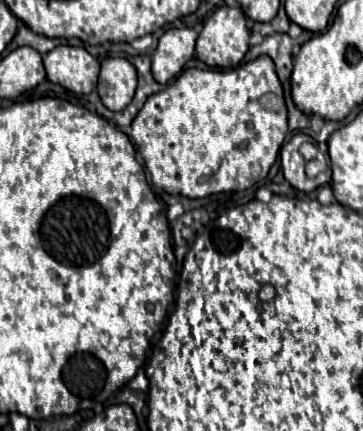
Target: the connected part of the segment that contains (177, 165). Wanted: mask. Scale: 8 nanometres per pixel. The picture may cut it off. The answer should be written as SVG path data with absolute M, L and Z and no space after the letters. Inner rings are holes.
M261 55L225 71L185 69L167 89L145 101L131 129L131 141L139 147L155 187L191 199L249 189L267 177L289 131L275 63ZM243 163L245 171L241 173Z

